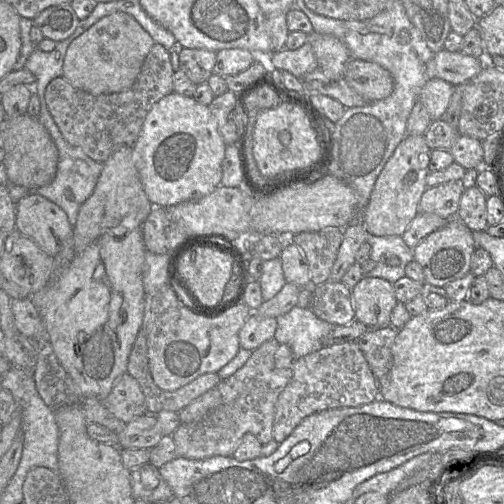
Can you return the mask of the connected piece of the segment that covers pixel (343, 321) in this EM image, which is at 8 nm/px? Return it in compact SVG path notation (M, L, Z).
M341 281L312 286L309 308L318 318L333 326L347 325L355 320L352 289Z

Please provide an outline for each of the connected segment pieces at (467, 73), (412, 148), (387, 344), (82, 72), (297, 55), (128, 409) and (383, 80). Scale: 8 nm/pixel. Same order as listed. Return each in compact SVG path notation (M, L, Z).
M442 49L426 64L428 79L443 79L452 86L461 85L478 75L485 65L484 59L475 58L462 52Z
M406 135L380 172L369 202L362 213L367 232L374 236L402 236L419 213L419 202L426 190L431 149L424 135Z
M391 326L381 327L366 332L355 341L376 378L378 390L380 380L386 377L392 367L391 348L398 331Z
M116 12L101 18L69 45L62 67L62 77L73 87L93 95L122 92L136 81L146 56L154 45L153 38L129 14Z
M309 41L296 50L283 48L265 57L270 68L289 71L297 78L302 78L318 68L317 59Z
M128 372L118 378L111 392L102 402L116 418L125 423L147 413L141 386Z
M350 59L344 69L345 82L367 102L387 98L394 89L391 73L375 62Z

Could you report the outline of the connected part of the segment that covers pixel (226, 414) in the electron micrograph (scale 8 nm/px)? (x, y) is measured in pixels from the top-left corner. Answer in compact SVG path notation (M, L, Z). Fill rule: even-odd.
M272 338L252 351L251 357L240 369L230 377L221 380L216 386L221 394L220 403L201 418L188 424L180 423L171 435L174 440L177 457L202 460L213 456L232 456L246 433L253 434L262 445L269 443L273 439L275 406L280 393L287 386L293 375L291 368L278 369L275 366L275 354L279 345L277 340Z

